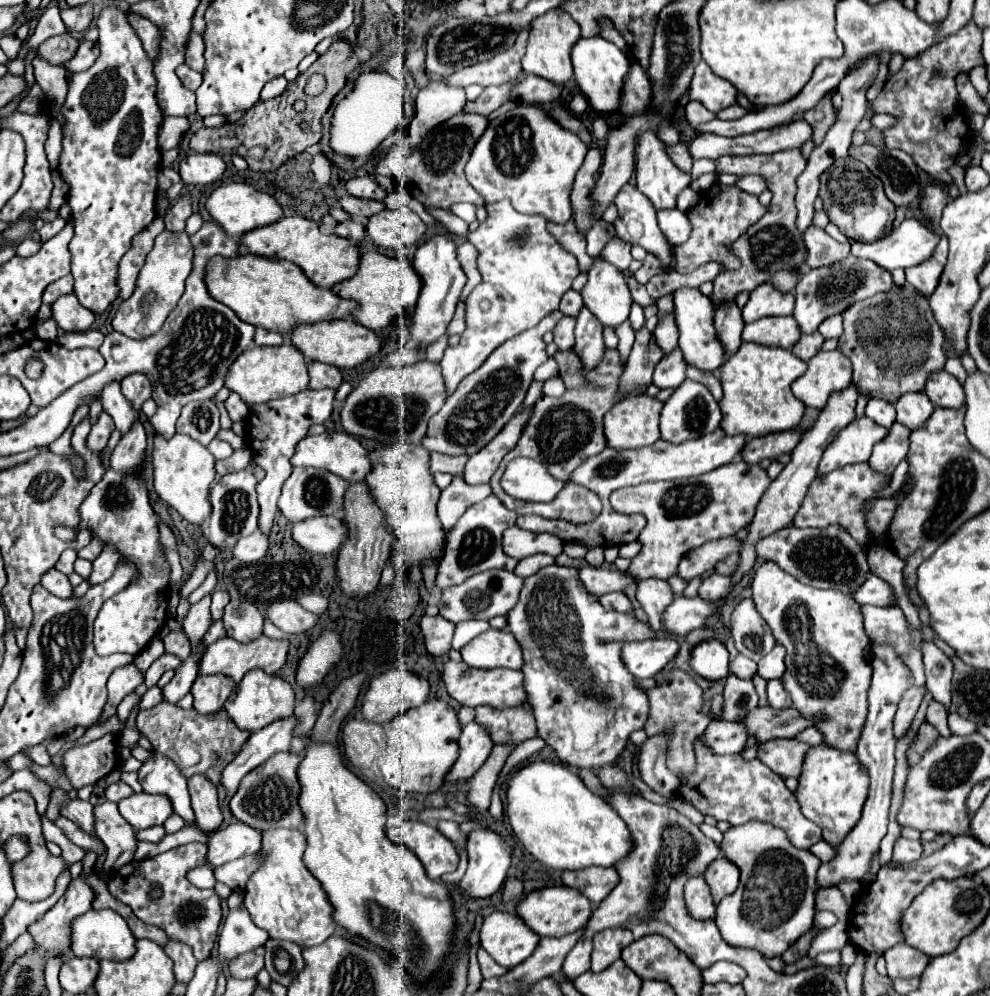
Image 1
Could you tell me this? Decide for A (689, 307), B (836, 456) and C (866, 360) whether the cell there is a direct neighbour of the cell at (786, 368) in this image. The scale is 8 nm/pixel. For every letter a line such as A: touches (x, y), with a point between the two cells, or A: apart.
A: touches (722, 363)
B: apart
C: apart

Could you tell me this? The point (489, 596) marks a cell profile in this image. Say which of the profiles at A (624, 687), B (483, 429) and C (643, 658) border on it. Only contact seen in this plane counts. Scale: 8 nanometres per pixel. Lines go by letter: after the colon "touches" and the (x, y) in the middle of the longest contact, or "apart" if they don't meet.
A: touches (518, 598)
B: apart
C: apart

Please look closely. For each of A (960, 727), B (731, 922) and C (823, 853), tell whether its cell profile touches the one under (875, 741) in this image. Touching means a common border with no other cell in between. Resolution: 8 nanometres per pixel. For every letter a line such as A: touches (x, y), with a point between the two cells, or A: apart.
A: apart
B: touches (816, 876)
C: touches (831, 860)

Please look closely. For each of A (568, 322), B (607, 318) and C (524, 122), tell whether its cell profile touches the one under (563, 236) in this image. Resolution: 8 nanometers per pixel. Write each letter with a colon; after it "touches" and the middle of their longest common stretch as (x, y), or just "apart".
A: apart
B: touches (590, 267)
C: touches (558, 223)

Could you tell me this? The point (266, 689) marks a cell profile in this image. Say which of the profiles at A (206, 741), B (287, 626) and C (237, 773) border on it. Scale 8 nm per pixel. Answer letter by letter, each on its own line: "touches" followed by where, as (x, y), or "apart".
A: touches (235, 722)
B: apart
C: touches (272, 721)

